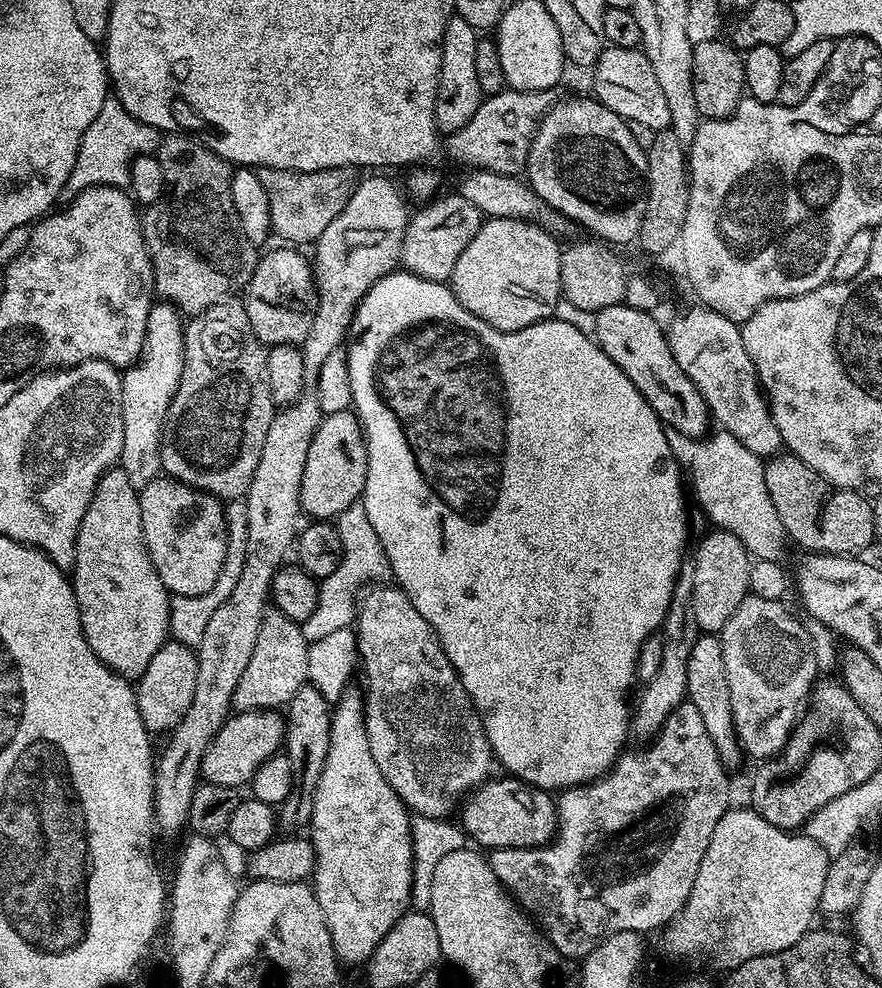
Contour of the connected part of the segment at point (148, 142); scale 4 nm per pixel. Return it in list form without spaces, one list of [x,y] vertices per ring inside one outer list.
[[[115,98],[104,101],[102,110],[98,110],[98,118],[90,122],[86,134],[82,134],[82,142],[78,150],[78,158],[74,162],[74,170],[70,170],[70,178],[66,182],[64,192],[75,194],[84,192],[94,184],[105,184],[111,188],[128,188],[128,174],[133,160],[137,156],[155,153],[157,144],[162,139],[161,133],[154,126],[134,118],[126,106]]]

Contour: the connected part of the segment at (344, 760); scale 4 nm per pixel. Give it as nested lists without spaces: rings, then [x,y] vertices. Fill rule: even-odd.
[[[346,687],[332,709],[330,746],[326,750],[322,778],[318,778],[318,786],[314,790],[311,828],[316,868],[310,877],[310,887],[316,893],[318,906],[322,906],[336,959],[345,965],[363,965],[372,956],[378,942],[382,942],[382,938],[386,938],[388,931],[396,925],[398,918],[409,911],[412,842],[410,812],[388,785],[371,754],[364,721],[364,698],[359,687]]]

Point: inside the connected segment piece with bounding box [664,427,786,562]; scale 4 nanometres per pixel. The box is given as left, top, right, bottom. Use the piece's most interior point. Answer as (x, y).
(730, 483)

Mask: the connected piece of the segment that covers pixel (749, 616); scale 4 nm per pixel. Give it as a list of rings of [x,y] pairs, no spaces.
[[[749,594],[730,614],[730,622],[718,634],[722,642],[722,659],[726,662],[726,682],[730,682],[730,706],[734,714],[736,736],[741,749],[763,762],[780,755],[796,727],[818,679],[818,665],[812,643],[803,623],[788,613],[786,603]]]

